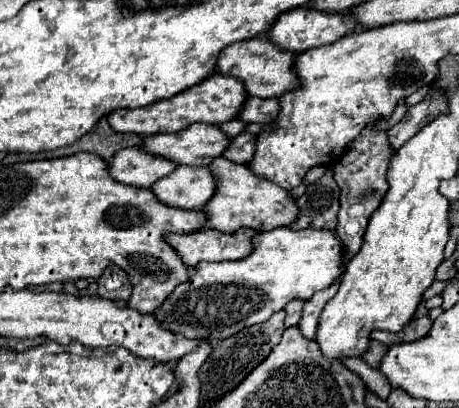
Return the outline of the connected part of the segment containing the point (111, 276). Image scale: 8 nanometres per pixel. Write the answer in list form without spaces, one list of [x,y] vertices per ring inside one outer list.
[[[109,266],[98,279],[98,295],[113,302],[127,302],[131,298],[133,284],[129,282],[125,270],[119,266]]]

